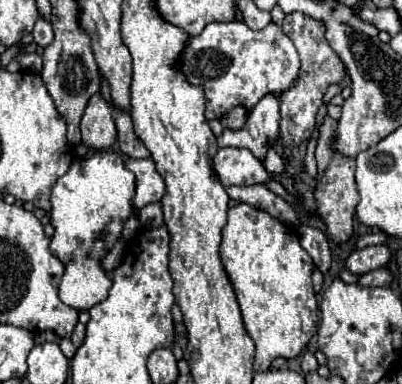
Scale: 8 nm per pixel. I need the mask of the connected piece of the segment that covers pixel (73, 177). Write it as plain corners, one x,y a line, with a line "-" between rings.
96,152
90,158
76,160
70,166
70,170
64,176
60,176
58,182
52,186
50,224
54,226
54,236
50,240
50,252
56,258
60,258
60,262
66,268
62,282
58,286
60,300
66,306
82,312
82,310
90,310
90,306
96,306
106,298
110,290
110,274
104,270
102,260
120,240
122,226
132,214
132,198
134,198
134,174
124,168
124,158
114,152

